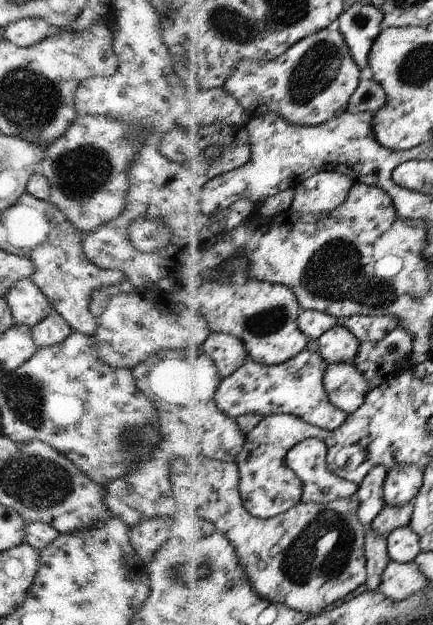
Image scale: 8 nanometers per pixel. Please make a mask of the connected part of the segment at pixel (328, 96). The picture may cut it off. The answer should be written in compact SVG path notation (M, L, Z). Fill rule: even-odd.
M336 20L328 29L308 36L288 50L282 57L272 61L238 61L238 67L225 83L228 93L232 93L246 109L256 118L264 113L278 113L288 123L294 125L323 125L330 119L340 117L349 111L353 95L362 82L362 67L354 59L347 36L341 29L341 22Z

